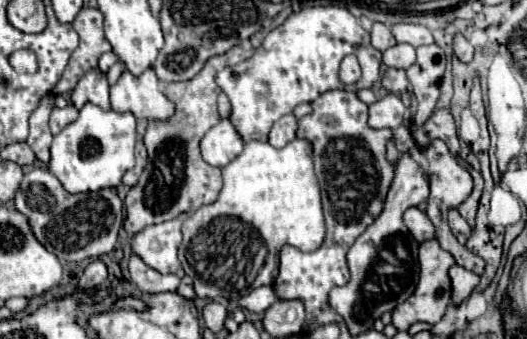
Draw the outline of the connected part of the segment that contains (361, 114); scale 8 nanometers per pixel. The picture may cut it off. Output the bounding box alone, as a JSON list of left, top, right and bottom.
[273,91,395,315]

